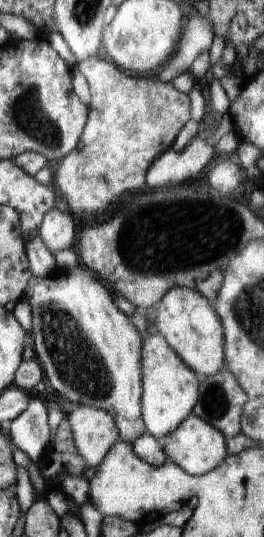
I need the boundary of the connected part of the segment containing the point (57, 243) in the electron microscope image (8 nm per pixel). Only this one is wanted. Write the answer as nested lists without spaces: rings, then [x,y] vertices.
[[[54,207],[45,213],[38,232],[52,255],[53,252],[67,250],[73,246],[75,240],[73,215]]]

